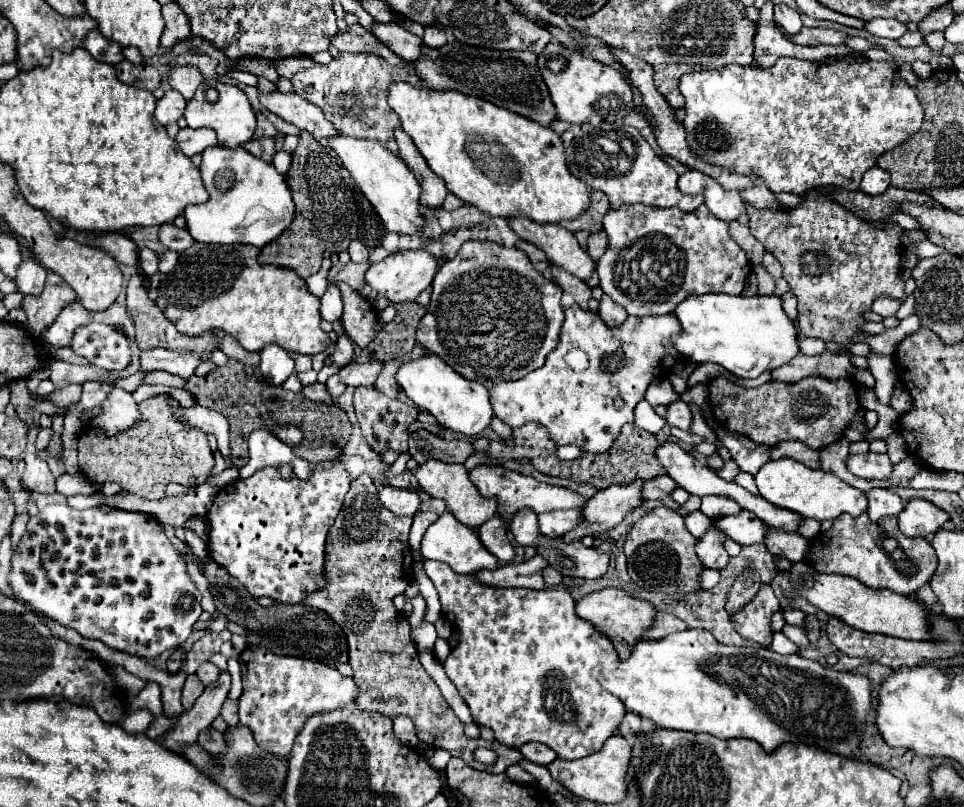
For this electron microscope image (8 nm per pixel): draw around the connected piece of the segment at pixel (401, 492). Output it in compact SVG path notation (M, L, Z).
M379 487L379 499L389 511L397 515L413 515L421 503L415 491L397 487Z

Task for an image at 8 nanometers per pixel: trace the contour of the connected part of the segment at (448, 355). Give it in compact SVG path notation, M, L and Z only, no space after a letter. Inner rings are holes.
M467 241L455 259L441 265L433 279L433 295L425 317L419 321L417 343L469 381L479 381L485 387L501 381L517 381L539 369L545 357L557 347L563 325L561 293L557 283L533 269L521 249L507 249L493 241Z

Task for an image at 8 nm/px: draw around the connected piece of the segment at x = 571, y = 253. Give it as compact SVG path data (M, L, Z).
M513 215L505 221L523 241L529 241L537 245L541 251L545 251L547 259L553 265L561 265L561 269L577 275L583 281L589 279L595 271L595 261L587 257L587 253L577 243L575 235L565 227L541 225L525 215Z

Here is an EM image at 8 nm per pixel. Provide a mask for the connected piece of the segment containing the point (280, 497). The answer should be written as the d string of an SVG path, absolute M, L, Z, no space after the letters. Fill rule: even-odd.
M311 463L311 469L313 471L309 475L309 481L299 479L297 475L291 475L291 479L283 479L279 467L265 465L255 471L255 475L223 487L217 493L211 509L207 511L209 555L235 579L239 579L239 583L253 597L265 595L283 605L297 605L303 603L309 593L319 591L327 585L327 579L323 575L325 537L343 505L343 497L349 491L351 477L345 471L343 463Z

